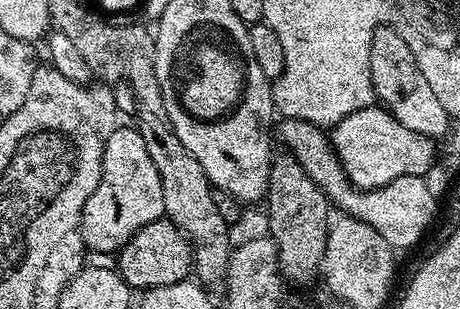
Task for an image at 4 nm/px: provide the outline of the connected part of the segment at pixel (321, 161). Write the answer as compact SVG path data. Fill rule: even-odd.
M284 118L278 124L278 140L279 143L280 140L284 143L281 145L291 152L294 158L298 158L302 170L306 170L310 178L314 178L314 182L323 190L329 201L335 207L337 204L341 208L339 210L341 213L357 216L359 220L374 226L378 234L386 238L392 249L414 247L420 239L423 241L429 235L430 229L437 223L438 202L436 206L436 196L432 193L431 186L427 184L429 181L425 177L403 176L394 178L394 182L381 188L367 190L356 188L336 157L336 149L332 146L329 133L323 127L309 121Z

